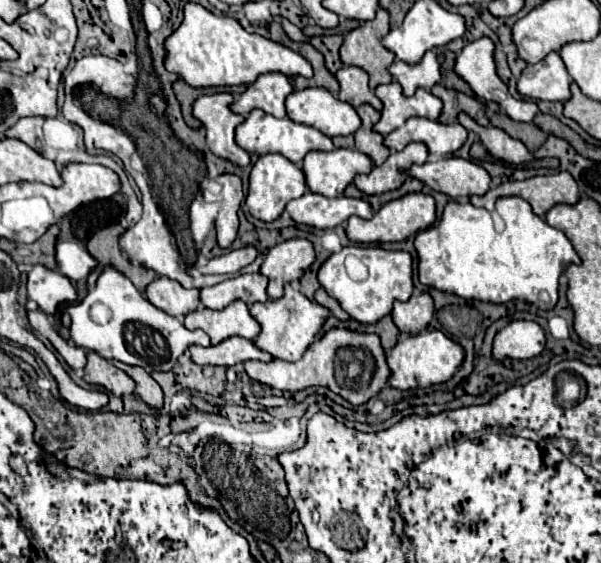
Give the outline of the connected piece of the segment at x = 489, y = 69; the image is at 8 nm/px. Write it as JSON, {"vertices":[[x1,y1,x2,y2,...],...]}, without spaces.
{"vertices":[[482,37,482,39,476,39,476,41,464,45,464,49,462,49,462,51,458,53,458,57,456,57,454,71,472,87,472,91,474,91,480,99,496,101,496,103,508,113,510,119,514,119,514,121,532,121,534,115,538,113,538,107,536,107,534,101,514,99,514,97,508,93,506,83,496,75,496,65,494,65,494,43,492,43,492,39]]}

